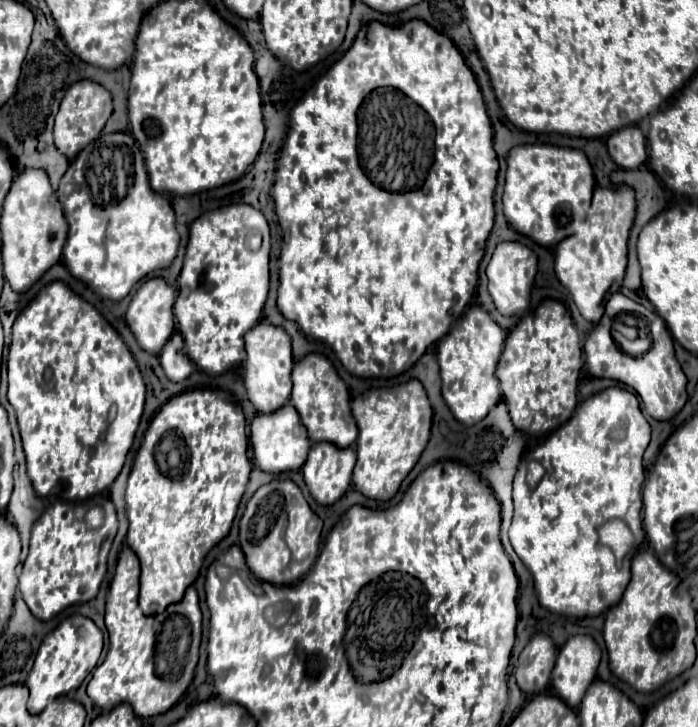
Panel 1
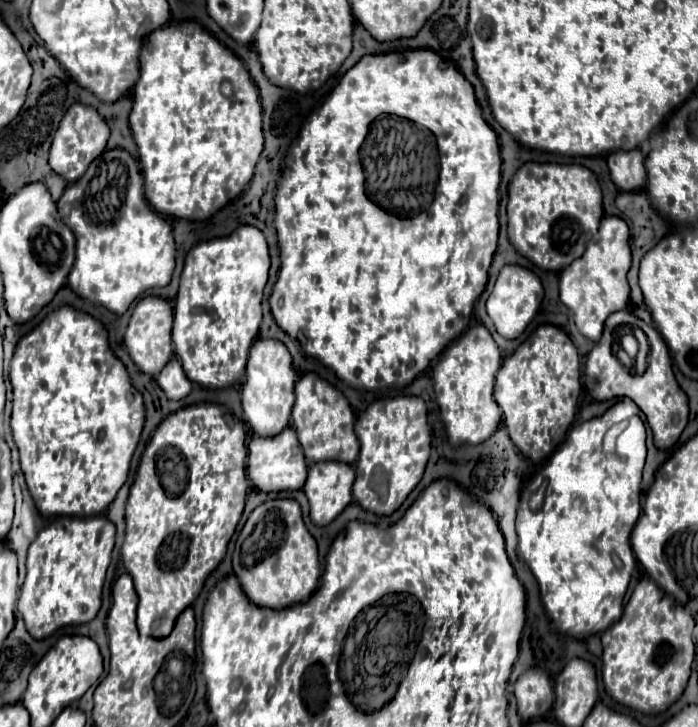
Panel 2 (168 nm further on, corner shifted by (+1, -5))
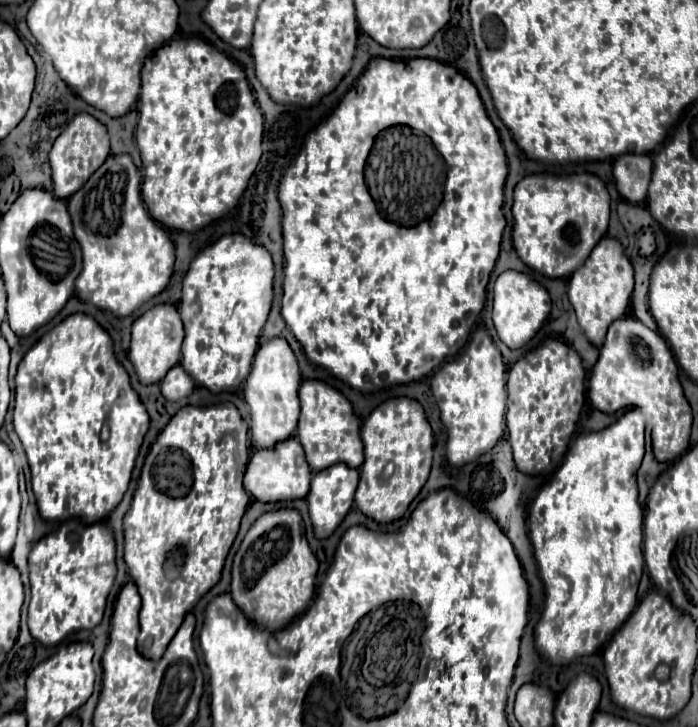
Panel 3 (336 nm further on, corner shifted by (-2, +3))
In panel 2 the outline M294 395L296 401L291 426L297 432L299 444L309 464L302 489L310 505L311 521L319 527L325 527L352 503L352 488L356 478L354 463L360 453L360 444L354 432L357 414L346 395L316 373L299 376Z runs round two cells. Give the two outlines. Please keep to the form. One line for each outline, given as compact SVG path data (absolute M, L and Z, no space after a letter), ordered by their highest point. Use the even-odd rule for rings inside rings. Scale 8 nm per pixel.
M316 373L299 376L294 395L296 401L292 410L291 426L297 432L307 463L310 465L332 460L354 466L360 453L360 444L354 432L357 414L346 395Z
M321 461L308 466L302 489L307 495L313 524L330 525L352 503L355 478L354 466L341 461Z

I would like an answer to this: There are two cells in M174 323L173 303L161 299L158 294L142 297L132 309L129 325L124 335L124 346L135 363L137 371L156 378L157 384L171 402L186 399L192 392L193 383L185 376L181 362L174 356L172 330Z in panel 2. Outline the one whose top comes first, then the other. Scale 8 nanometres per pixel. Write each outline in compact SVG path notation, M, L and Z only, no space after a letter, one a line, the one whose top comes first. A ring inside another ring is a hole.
M158 294L142 297L135 309L132 309L129 325L124 335L124 346L140 374L156 378L174 357L173 323L173 303L161 299Z
M176 356L172 357L169 364L162 369L161 374L158 374L156 382L171 402L186 399L193 388L193 383L185 376L181 362Z

